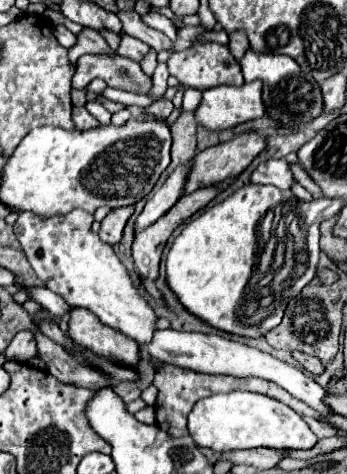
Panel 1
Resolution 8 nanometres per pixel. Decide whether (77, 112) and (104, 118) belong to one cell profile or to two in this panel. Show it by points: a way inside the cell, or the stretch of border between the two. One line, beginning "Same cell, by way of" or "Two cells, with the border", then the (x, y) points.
Two cells, with the border (85, 107), (101, 125)

